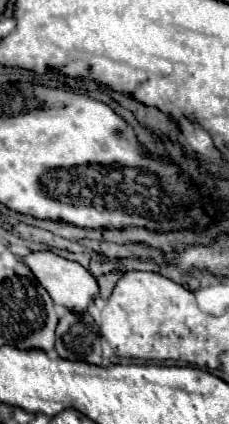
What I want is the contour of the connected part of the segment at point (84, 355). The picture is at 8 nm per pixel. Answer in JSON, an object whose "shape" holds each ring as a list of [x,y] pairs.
{"shape":[[[67,311],[67,315],[57,325],[57,337],[65,343],[67,349],[71,349],[69,353],[73,359],[91,365],[103,363],[101,335],[89,313]]]}

